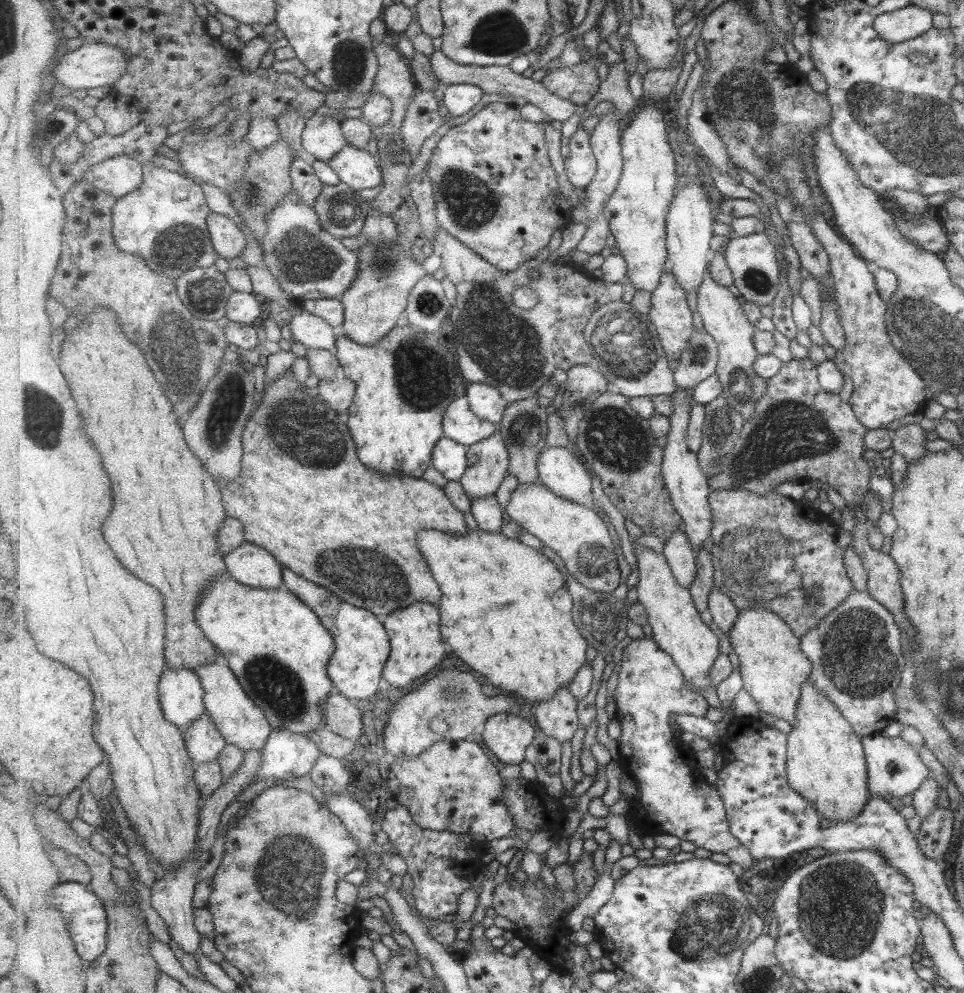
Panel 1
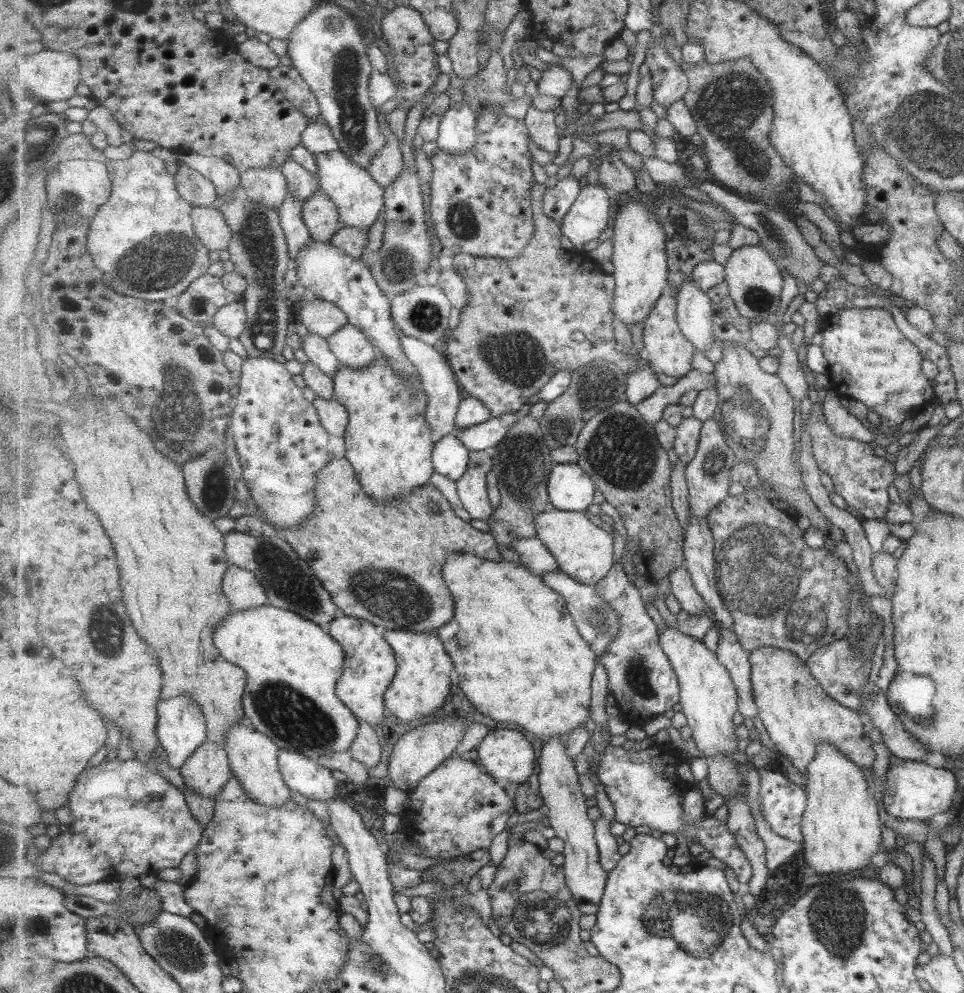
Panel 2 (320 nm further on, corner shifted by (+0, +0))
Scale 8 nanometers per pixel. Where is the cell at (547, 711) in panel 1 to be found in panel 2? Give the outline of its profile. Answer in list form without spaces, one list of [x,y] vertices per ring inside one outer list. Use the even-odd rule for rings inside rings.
[[[554,736],[544,743],[544,749],[538,761],[540,765],[540,789],[546,804],[550,826],[554,829],[555,836],[565,842],[563,866],[567,886],[573,893],[574,899],[577,901],[582,913],[593,916],[600,911],[610,873],[603,869],[600,862],[600,848],[596,838],[596,823],[587,816],[587,808],[589,806],[587,806],[586,797],[581,792],[579,774],[575,771],[575,762],[567,754],[562,738],[563,736]]]

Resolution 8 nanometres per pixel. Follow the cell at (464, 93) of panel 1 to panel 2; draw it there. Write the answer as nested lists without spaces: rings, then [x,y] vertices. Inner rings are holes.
[[[466,100],[452,104],[441,117],[438,150],[451,154],[469,154],[477,145],[477,114]]]

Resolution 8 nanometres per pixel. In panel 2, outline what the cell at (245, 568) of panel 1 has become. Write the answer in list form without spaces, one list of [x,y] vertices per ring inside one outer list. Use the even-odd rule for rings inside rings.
[[[235,564],[230,565],[224,579],[224,590],[235,611],[247,611],[268,604],[267,590],[258,575]]]

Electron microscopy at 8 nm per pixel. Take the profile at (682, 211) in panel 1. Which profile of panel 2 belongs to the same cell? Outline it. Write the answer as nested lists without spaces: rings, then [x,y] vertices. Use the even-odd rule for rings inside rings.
[[[688,278],[682,286],[678,298],[678,323],[682,333],[694,343],[700,352],[707,352],[713,342],[713,316],[717,315],[710,295]]]

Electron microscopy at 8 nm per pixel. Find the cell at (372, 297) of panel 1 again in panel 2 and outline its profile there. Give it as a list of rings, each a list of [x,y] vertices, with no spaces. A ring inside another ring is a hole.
[[[351,323],[330,336],[327,342],[343,366],[351,368],[371,366],[380,354],[367,335]]]

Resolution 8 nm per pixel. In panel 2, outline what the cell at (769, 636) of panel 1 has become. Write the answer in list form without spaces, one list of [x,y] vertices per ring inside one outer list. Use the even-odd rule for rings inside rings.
[[[771,646],[751,653],[750,662],[755,702],[760,708],[758,718],[779,753],[787,756],[802,774],[808,772],[808,766],[816,759],[820,742],[838,747],[842,754],[864,770],[871,768],[875,752],[869,736],[863,735],[860,715],[826,694],[811,672],[808,662],[799,659],[791,651]]]

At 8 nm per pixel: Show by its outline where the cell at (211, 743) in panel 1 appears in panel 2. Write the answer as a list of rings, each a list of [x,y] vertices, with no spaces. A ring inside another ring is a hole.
[[[217,742],[203,743],[180,769],[186,788],[195,794],[217,798],[231,780],[232,764],[225,747]]]

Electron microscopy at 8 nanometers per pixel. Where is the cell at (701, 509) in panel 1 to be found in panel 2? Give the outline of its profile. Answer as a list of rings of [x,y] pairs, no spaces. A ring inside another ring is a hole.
[[[690,515],[689,526],[686,529],[686,544],[684,545],[685,567],[691,573],[695,589],[707,602],[717,629],[733,630],[735,620],[731,616],[731,612],[727,610],[726,602],[723,601],[722,595],[719,593],[716,573],[717,561],[715,552],[713,552],[715,547],[714,531],[711,530],[710,522],[707,522],[706,518],[698,518],[698,516]]]

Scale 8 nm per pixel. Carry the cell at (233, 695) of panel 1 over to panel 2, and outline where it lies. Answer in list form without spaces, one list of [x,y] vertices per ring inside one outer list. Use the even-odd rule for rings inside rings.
[[[243,721],[229,733],[225,749],[228,752],[234,776],[239,779],[244,792],[255,802],[265,806],[285,806],[291,801],[291,787],[280,769],[281,748],[267,735],[259,733],[251,724]]]

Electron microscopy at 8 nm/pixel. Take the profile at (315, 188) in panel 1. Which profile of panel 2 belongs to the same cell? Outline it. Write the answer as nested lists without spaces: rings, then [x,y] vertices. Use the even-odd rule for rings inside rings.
[[[290,192],[280,208],[280,223],[284,228],[292,265],[297,264],[300,254],[307,249],[312,237],[303,220],[305,200]]]

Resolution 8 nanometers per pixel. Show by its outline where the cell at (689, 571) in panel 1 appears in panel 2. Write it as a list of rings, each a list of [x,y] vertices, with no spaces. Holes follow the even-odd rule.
[[[685,565],[674,570],[671,573],[670,580],[672,593],[682,609],[695,617],[701,617],[701,615],[712,616],[707,602],[695,589],[691,573]]]

